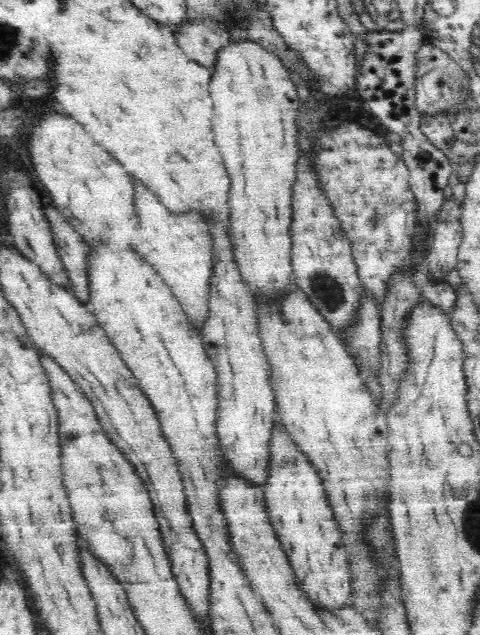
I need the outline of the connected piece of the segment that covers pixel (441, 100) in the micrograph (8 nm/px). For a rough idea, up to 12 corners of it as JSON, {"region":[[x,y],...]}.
{"region":[[419,48],[421,114],[456,109],[457,66],[444,51]]}

